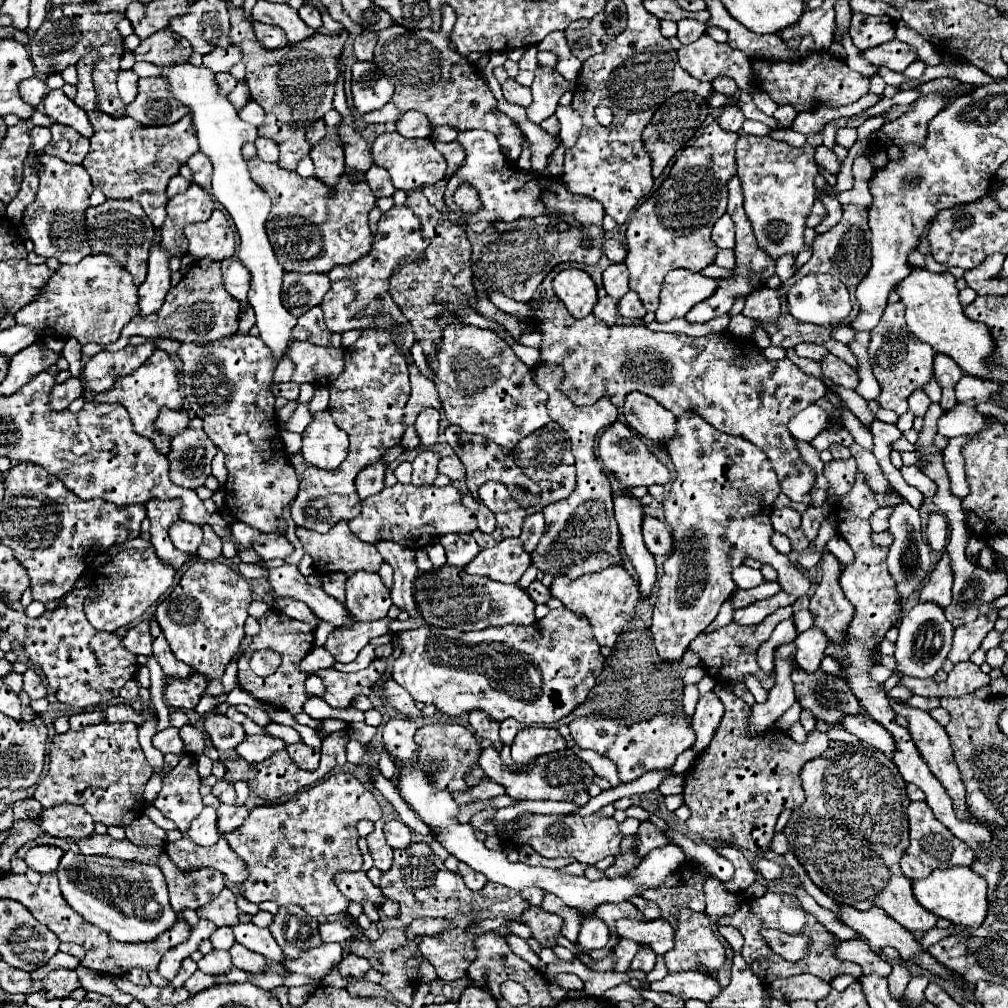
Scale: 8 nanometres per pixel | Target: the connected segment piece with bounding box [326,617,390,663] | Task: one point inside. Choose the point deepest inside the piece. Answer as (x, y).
(344, 644)

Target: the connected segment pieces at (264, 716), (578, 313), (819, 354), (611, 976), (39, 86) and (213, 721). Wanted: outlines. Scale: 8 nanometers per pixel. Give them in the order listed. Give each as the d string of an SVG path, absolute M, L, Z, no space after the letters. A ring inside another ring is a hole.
M242 704L237 705L235 707L238 711L240 711L241 713L245 714L247 717L252 719L255 723L258 723L258 725L262 725L262 727L270 723L270 719L268 719L268 713L262 707L253 708Z
M566 269L558 273L552 287L574 319L590 315L598 301L596 285L582 269Z
M800 343L800 345L796 345L796 353L800 357L808 357L808 359L814 359L814 361L822 361L828 355L826 347L816 345L816 343Z
M556 959L554 963L548 965L548 973L550 975L558 975L558 973L574 973L584 981L584 993L588 997L602 997L602 993L614 985L620 983L628 983L630 979L644 979L646 973L644 971L624 971L624 973L616 973L616 971L606 971L606 973L594 973L592 969L588 969L580 959L572 959L572 961L562 961Z
M30 77L30 79L26 79L26 81L22 81L22 83L18 85L18 91L20 91L20 95L22 95L22 99L24 99L26 103L38 107L38 105L42 103L42 99L46 97L48 87L46 87L46 83L40 81L38 77Z
M206 713L204 715L204 729L206 729L212 745L216 749L222 749L222 751L234 749L246 737L242 725L230 721L226 715Z

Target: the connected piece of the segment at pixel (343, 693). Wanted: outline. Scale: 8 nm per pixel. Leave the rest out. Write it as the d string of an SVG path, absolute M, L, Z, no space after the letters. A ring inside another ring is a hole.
M374 659L366 669L362 669L362 673L338 673L336 669L320 669L316 671L316 675L324 681L324 695L322 699L336 709L344 709L350 707L352 701L358 695L370 695L378 681L386 675L388 663L384 659Z

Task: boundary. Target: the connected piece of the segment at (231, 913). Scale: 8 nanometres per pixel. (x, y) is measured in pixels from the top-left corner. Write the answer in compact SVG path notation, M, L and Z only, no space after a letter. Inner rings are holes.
M224 889L216 899L212 899L206 907L198 909L200 917L206 917L214 921L218 927L222 925L236 925L238 919L238 907L236 907L236 895L230 889Z

